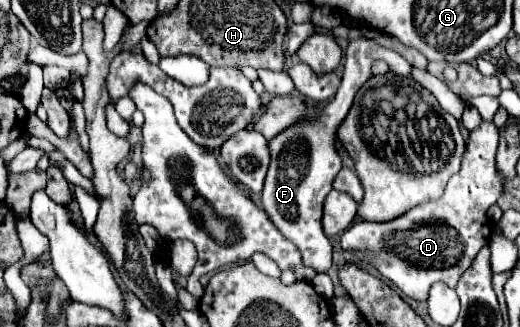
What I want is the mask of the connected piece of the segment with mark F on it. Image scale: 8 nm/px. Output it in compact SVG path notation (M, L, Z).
M350 38L346 48L342 84L334 100L318 114L306 116L300 124L280 132L274 140L270 140L272 162L266 174L260 204L272 218L272 222L278 226L278 230L284 230L284 236L298 246L304 264L314 268L316 272L328 272L332 266L332 244L322 230L322 202L326 194L332 190L334 178L342 170L342 158L334 144L336 128L346 118L360 86L372 76L370 68L376 60L386 60L390 70L398 76L408 76L412 70L412 66L398 52L388 50L368 38Z

